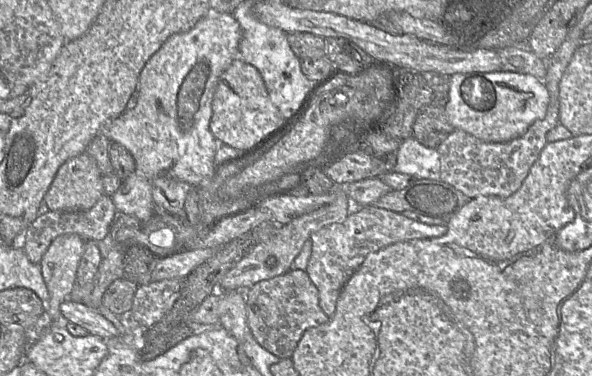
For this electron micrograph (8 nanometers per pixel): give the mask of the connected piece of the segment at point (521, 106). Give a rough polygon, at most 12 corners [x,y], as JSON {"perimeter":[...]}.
{"perimeter":[[511,71],[446,77],[451,126],[489,143],[545,117],[544,81]]}

